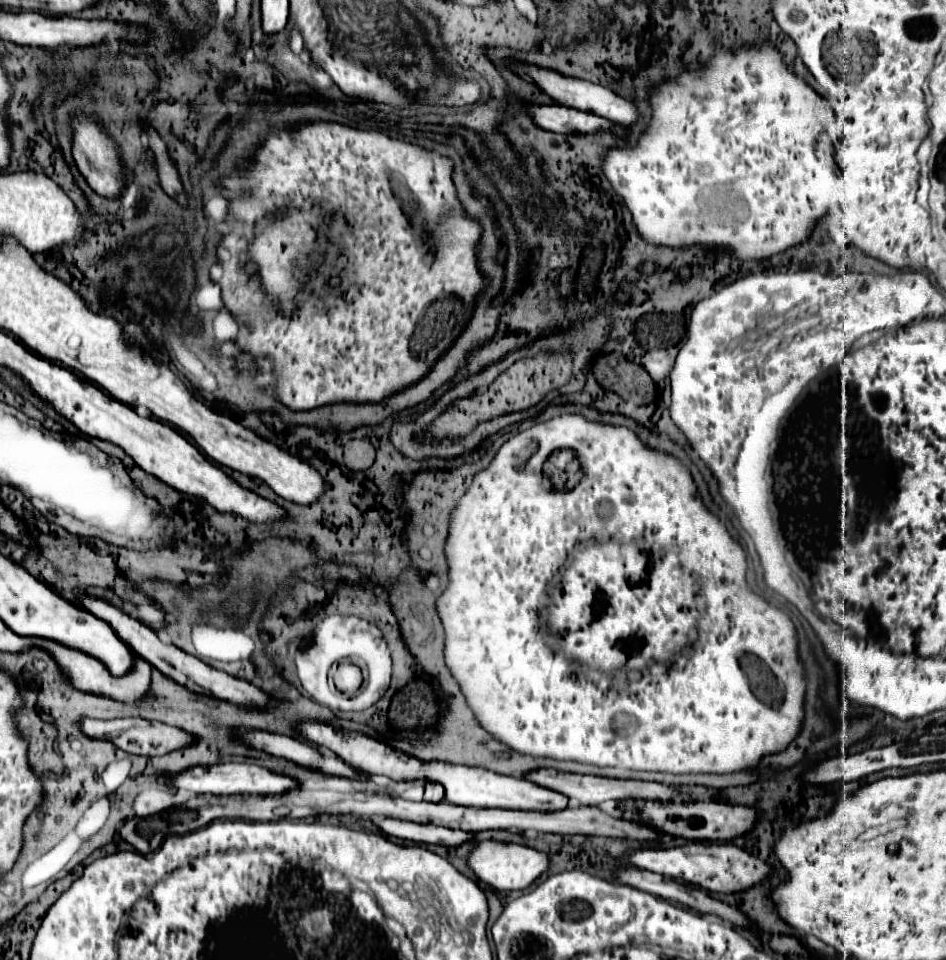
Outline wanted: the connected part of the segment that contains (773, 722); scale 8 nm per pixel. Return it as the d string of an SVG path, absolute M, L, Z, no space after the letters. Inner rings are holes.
M566 413L510 437L498 449L490 465L474 475L472 487L466 489L456 509L452 509L452 519L448 521L448 529L450 531L444 545L448 587L436 599L436 611L444 627L444 663L452 673L452 677L456 679L460 691L464 693L476 721L480 721L480 727L486 733L490 733L492 739L498 739L500 743L508 745L508 749L530 757L578 761L596 767L660 771L674 775L680 773L722 775L722 773L754 769L762 757L782 753L800 735L804 721L806 671L798 657L798 637L794 623L782 609L776 609L762 595L750 589L746 581L748 561L744 549L740 547L738 541L732 539L724 523L702 503L698 495L698 487L690 471L684 467L684 463L678 457L648 447L632 429L622 425L588 421L584 415ZM530 437L538 441L540 445L538 451L526 461L524 469L510 467L510 459L518 457L524 441L528 441ZM562 447L570 447L576 451L576 457L582 461L586 471L584 479L572 491L558 491L558 493L546 491L538 481L542 475L542 465L552 451ZM678 567L682 567L684 577L676 581ZM546 615L548 615L548 633L562 651L558 655L552 651L552 645L546 641Z

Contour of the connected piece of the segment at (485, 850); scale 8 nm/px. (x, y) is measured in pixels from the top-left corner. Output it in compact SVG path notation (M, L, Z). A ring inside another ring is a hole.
M484 841L474 847L474 851L468 857L468 865L478 875L478 879L486 881L498 891L514 891L514 889L526 889L534 879L538 879L546 867L548 857L536 849L514 845L514 843L496 843L496 841Z

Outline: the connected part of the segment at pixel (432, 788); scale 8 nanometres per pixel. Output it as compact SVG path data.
M426 783L426 793L424 793L424 801L430 803L440 803L444 799L444 787L440 783Z

